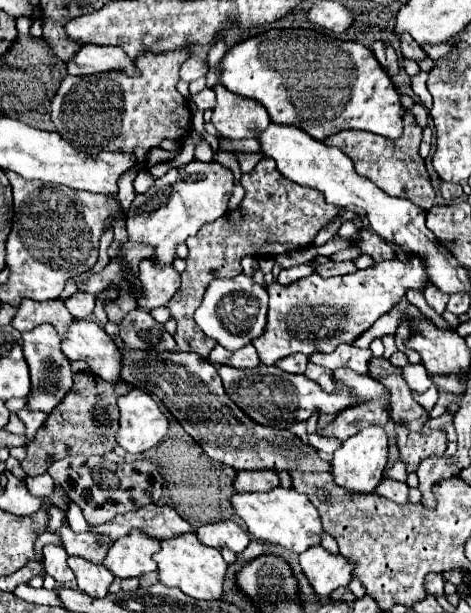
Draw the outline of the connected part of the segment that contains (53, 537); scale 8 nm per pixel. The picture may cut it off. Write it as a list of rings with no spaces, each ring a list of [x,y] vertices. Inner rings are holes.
[[[45,532],[38,537],[35,542],[35,550],[38,554],[42,553],[42,547],[46,544],[55,544],[59,545],[62,544],[60,538],[56,534],[52,534],[50,532]]]

